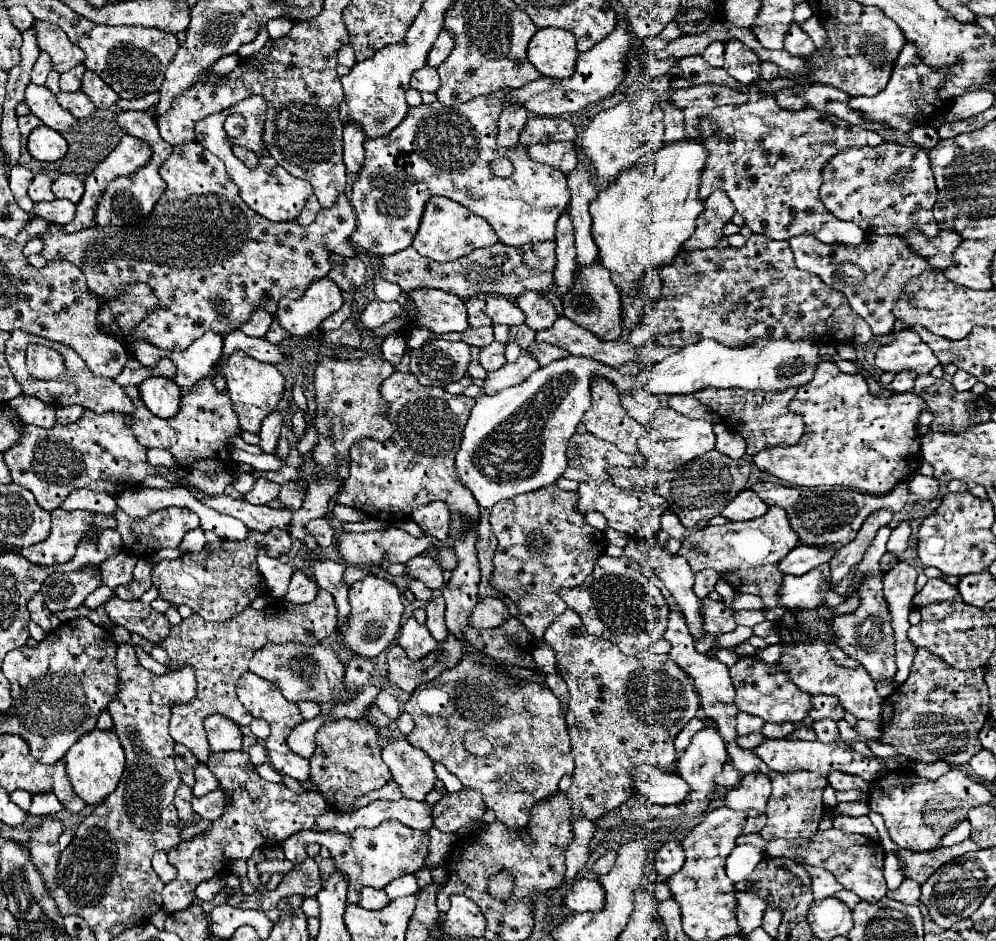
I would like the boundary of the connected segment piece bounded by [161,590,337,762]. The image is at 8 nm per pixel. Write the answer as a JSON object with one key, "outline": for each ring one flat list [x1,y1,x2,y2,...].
{"outline":[[319,590,317,598,309,604,291,604,285,600,275,600,263,610,245,608,239,616,227,622,205,622,199,614,191,614,179,626,171,626,171,636,161,642,161,648,169,654,169,670,179,670,189,664,197,678,197,696,185,704,175,704,171,714,171,738,177,744,187,746,199,762,209,758,209,742,203,736,203,720,209,714,223,714,247,726,253,716,245,712,245,706,237,700,235,686,239,676,247,672,249,660,265,644,305,644,315,646,337,630,337,606,327,590]]}

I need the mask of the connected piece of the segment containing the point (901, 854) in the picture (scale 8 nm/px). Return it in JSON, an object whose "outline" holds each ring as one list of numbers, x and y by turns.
{"outline":[[965,840,957,846,951,848,939,848,939,850,929,850,929,852,909,852,905,848,897,848,895,856,903,862,905,868,905,876,923,884,937,868,941,868,943,864,955,860,957,856,963,856,969,850,977,850,979,846,973,844,973,840]]}

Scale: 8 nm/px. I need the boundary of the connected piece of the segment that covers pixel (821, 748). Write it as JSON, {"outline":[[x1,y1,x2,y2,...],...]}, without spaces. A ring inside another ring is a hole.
{"outline":[[763,740,763,744,759,744,753,750,771,770,775,772,795,772,795,770,811,770,811,772,819,772,823,776,827,776,833,770,845,772,845,774,857,774,863,776,865,780,877,780,879,776,883,776,887,772,887,766,879,760,871,760,863,754,857,754,849,744,845,744,843,740,837,742,829,742,823,744,819,740,813,742,805,742,805,740]]}

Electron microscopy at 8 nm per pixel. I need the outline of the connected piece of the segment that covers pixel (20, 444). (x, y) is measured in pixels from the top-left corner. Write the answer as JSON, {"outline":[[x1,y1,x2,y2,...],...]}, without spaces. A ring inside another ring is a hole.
{"outline":[[85,410,83,418,73,424,55,424,53,428,23,426,21,438,13,448,3,452,3,460,15,484,33,492,37,504,53,512,77,488,93,492,119,494,131,484,141,484,145,476,163,476,175,486,181,484,173,468,157,468,147,462,145,448,137,442,121,412,96,414]]}

